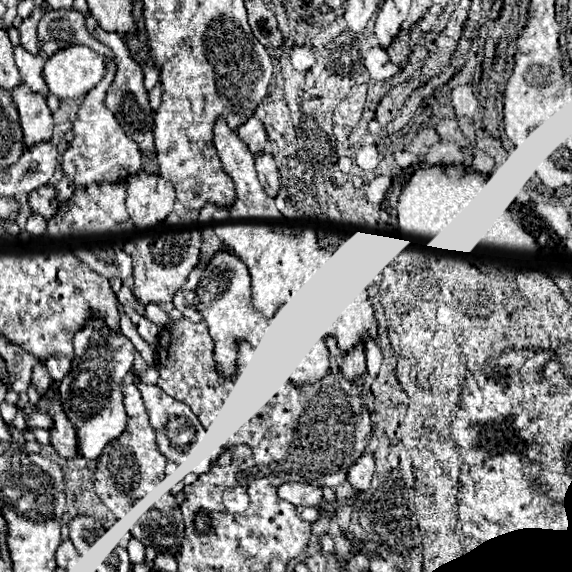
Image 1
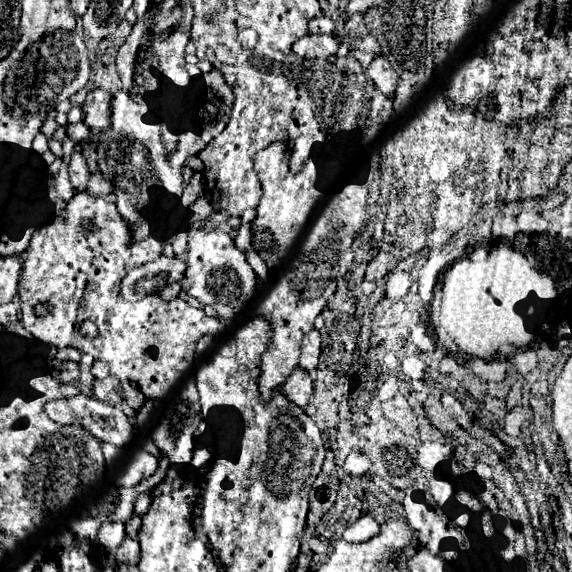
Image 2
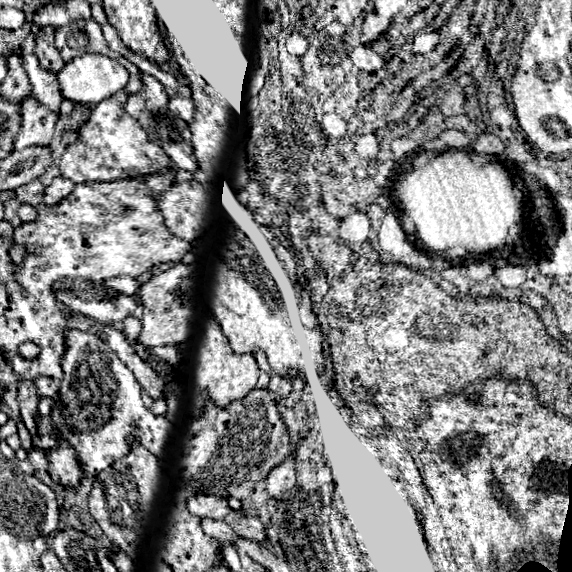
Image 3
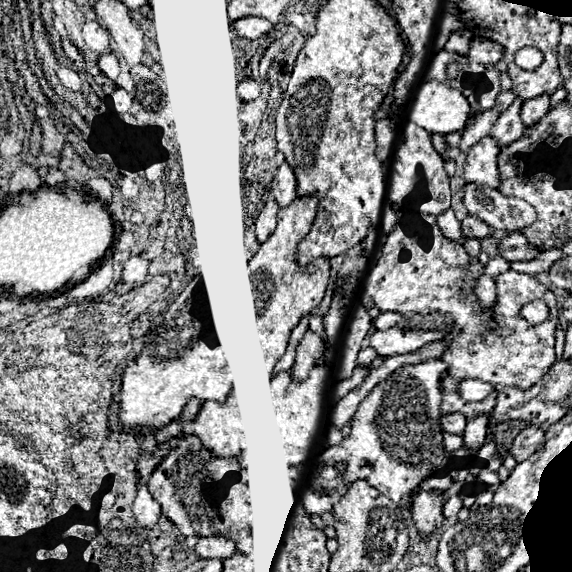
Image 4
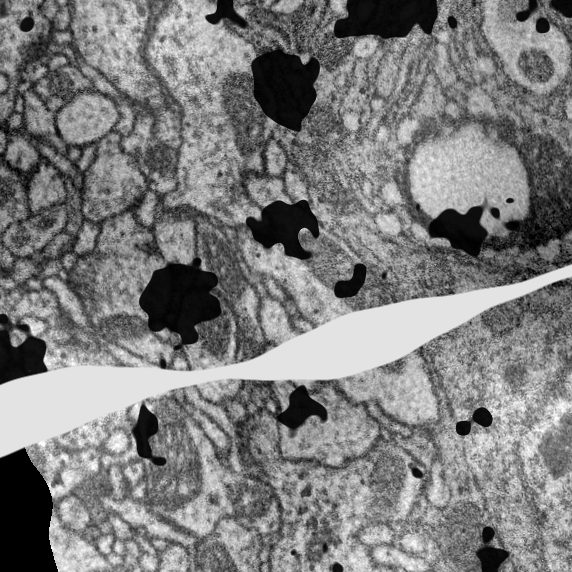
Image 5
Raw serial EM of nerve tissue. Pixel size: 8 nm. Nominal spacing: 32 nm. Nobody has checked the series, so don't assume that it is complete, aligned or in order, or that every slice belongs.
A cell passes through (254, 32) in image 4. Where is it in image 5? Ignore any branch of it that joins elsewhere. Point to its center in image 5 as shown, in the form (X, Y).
(292, 2)

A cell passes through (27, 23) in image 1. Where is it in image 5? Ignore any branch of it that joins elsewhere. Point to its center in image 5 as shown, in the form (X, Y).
(39, 122)

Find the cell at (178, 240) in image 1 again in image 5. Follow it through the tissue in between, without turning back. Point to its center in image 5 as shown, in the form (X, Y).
(208, 334)

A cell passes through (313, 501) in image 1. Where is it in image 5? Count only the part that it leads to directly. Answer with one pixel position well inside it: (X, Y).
(373, 534)

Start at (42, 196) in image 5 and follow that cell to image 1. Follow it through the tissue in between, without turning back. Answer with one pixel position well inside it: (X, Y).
(36, 119)

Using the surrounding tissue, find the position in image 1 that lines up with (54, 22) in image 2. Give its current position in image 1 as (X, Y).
(37, 532)

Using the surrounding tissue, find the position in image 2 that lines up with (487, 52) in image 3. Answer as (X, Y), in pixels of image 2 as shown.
(530, 459)

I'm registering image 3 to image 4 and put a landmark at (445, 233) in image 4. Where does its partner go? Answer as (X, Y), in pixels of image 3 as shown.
(60, 202)

